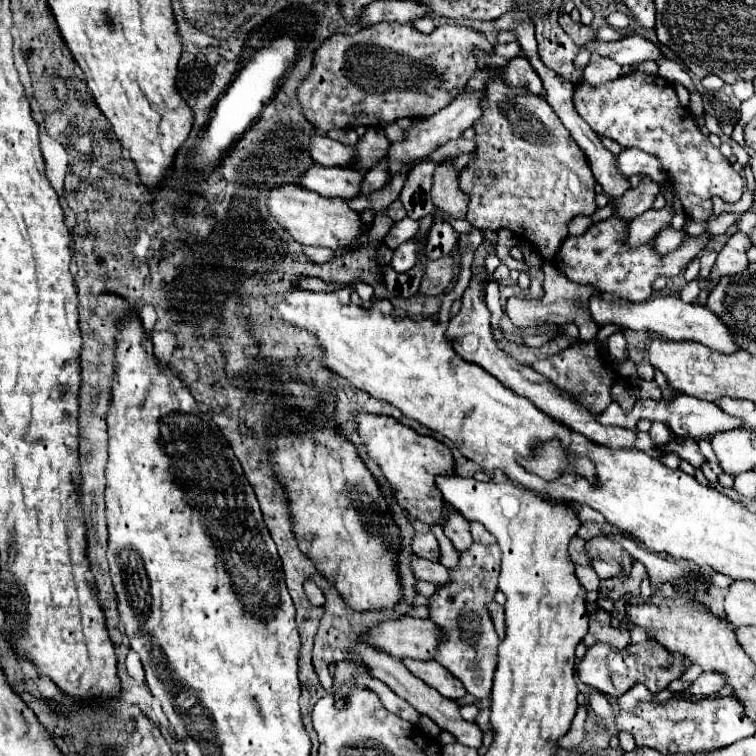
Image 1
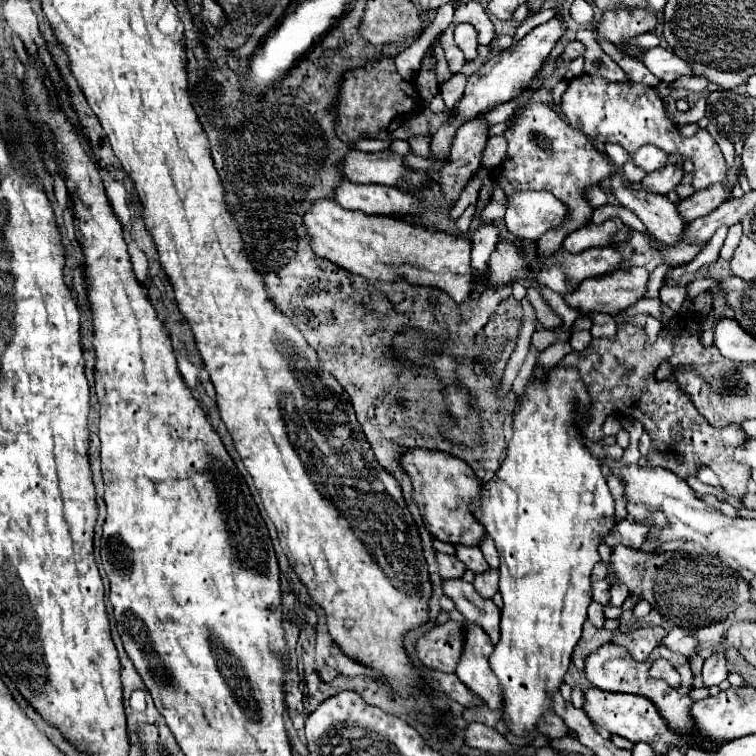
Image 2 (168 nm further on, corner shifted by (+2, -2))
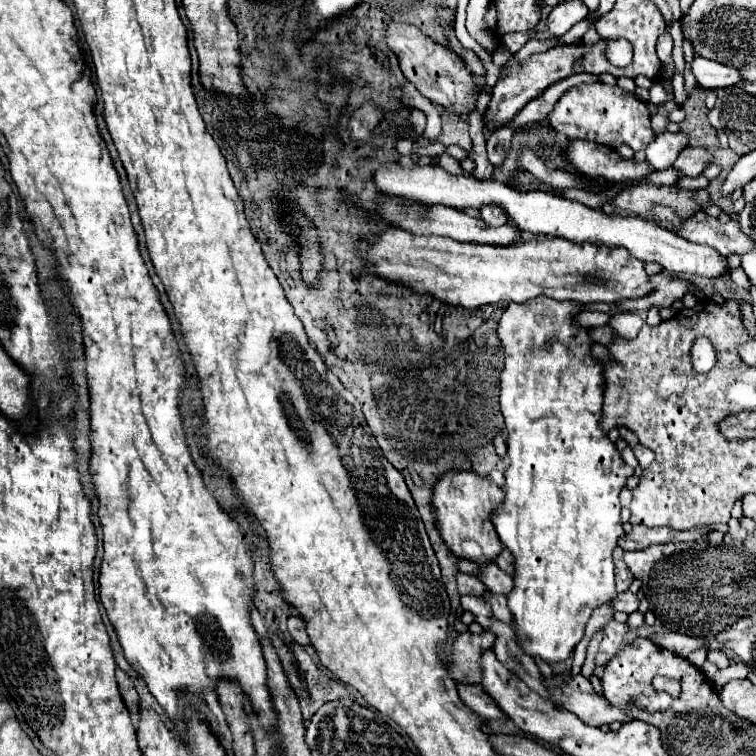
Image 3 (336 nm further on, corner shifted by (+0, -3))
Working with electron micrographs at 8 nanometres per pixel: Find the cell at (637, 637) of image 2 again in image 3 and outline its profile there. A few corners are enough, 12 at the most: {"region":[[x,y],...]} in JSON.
{"region":[[651,634],[649,640],[679,656],[703,646],[703,638],[685,634]]}

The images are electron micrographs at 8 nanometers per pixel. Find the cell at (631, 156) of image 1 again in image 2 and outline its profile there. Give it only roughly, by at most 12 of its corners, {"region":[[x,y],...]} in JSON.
{"region":[[645,145],[633,155],[647,173],[667,165],[669,153]]}

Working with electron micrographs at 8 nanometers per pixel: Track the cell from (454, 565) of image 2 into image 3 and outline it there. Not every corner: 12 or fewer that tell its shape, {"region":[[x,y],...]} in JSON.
{"region":[[457,572],[459,594],[483,594],[485,586],[473,574]]}

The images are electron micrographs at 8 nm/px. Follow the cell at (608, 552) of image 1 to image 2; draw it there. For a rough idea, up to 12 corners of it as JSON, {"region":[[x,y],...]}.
{"region":[[613,549],[619,583],[697,629],[751,599],[709,553]]}

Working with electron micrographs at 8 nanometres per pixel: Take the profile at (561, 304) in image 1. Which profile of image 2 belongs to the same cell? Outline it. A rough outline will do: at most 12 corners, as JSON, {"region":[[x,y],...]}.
{"region":[[649,273],[583,281],[565,293],[567,305],[585,313],[619,315],[643,299]]}

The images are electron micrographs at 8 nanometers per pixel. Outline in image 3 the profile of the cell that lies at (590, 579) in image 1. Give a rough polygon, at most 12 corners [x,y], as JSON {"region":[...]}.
{"region":[[631,590],[617,594],[609,604],[615,612],[637,610],[639,600]]}

